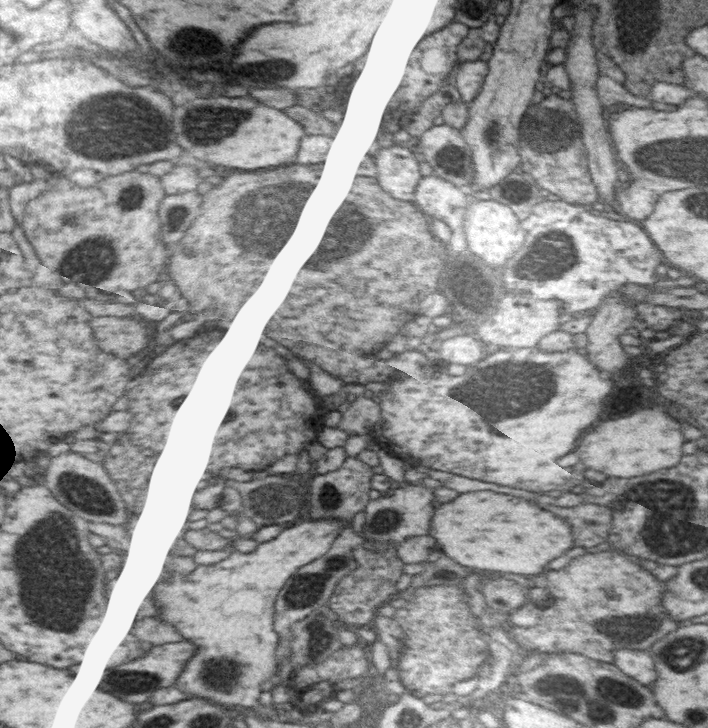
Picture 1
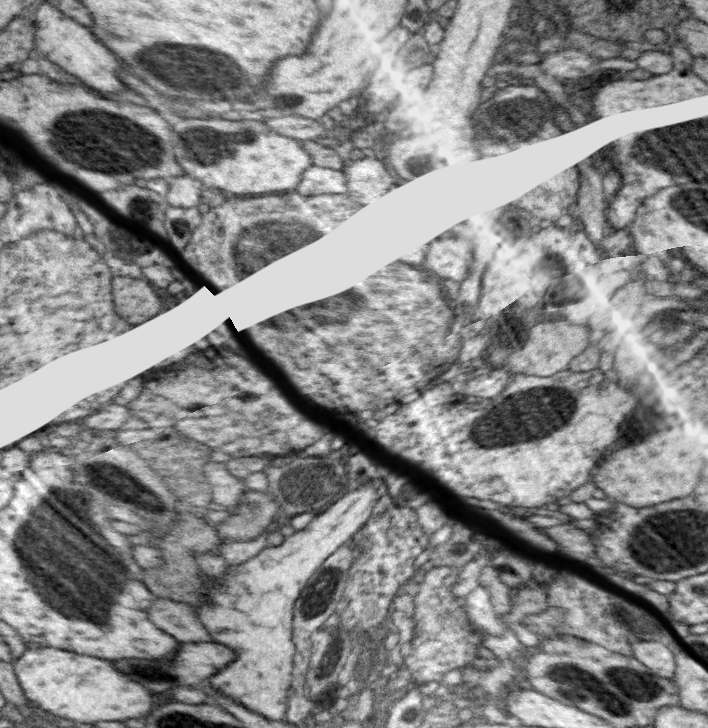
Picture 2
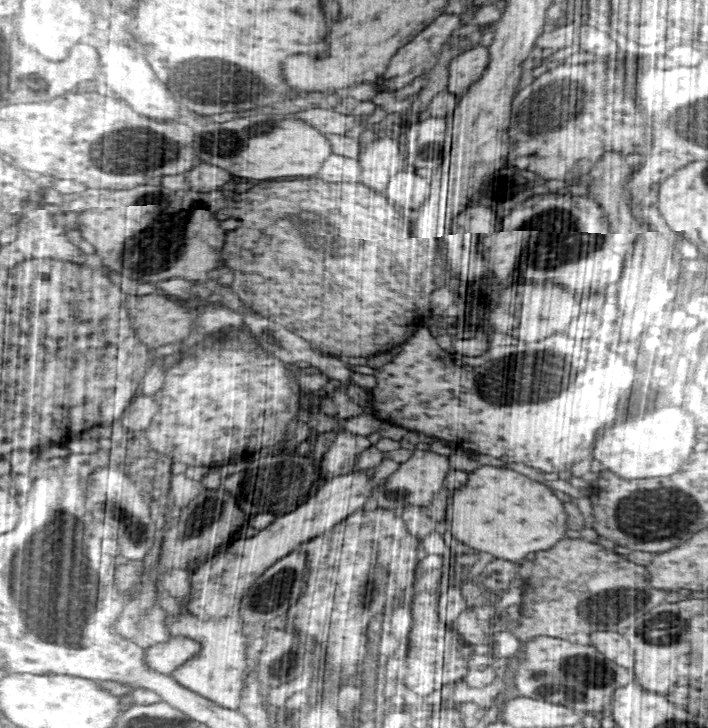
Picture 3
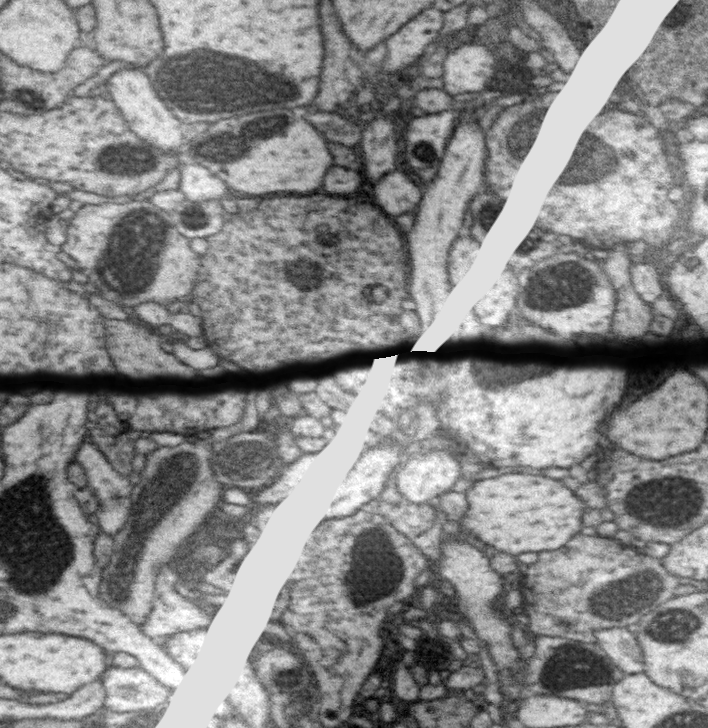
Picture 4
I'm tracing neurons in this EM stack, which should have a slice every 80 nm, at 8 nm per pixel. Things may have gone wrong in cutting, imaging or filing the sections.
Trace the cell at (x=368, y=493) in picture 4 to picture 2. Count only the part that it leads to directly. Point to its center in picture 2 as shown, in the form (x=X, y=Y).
(x=256, y=610)

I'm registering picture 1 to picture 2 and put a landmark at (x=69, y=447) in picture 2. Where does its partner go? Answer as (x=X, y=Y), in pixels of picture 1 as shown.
(x=89, y=454)

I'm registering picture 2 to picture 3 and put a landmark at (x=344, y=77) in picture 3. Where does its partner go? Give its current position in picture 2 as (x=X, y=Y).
(x=333, y=88)

